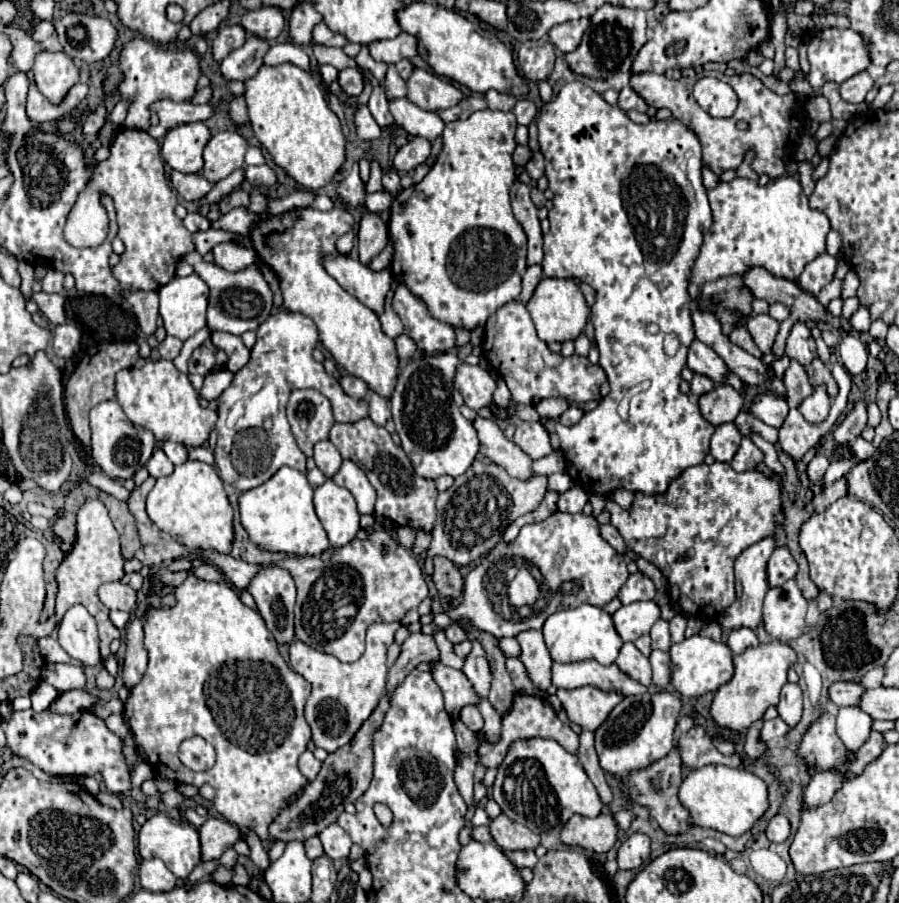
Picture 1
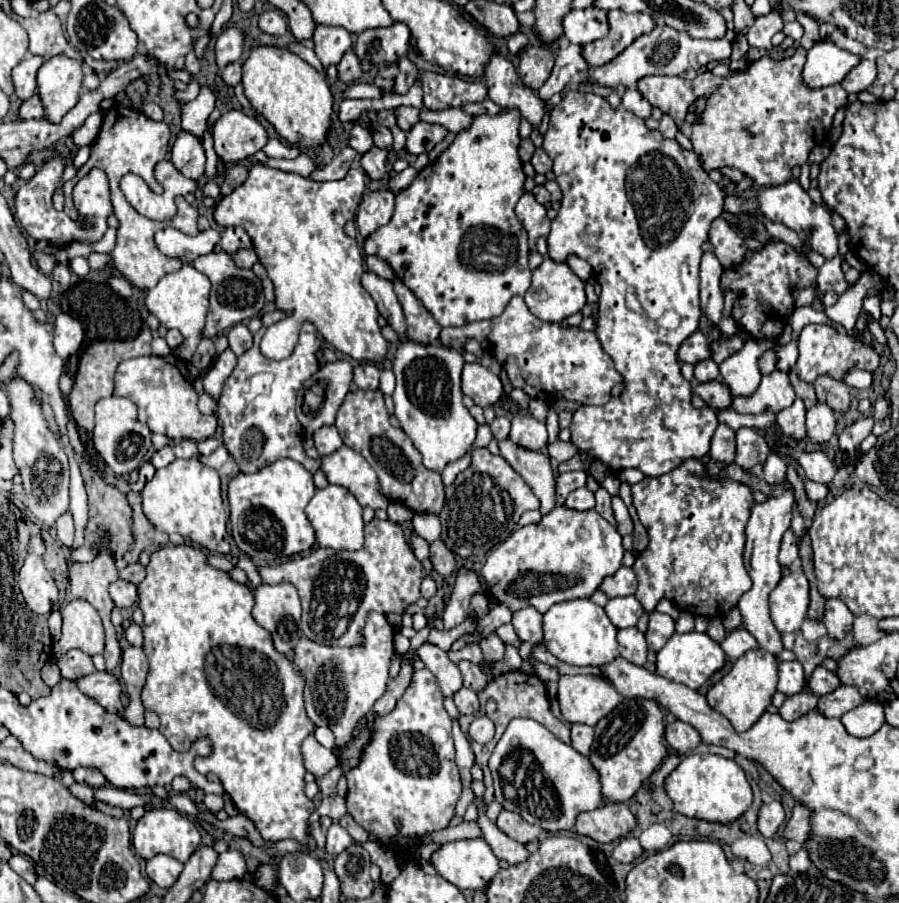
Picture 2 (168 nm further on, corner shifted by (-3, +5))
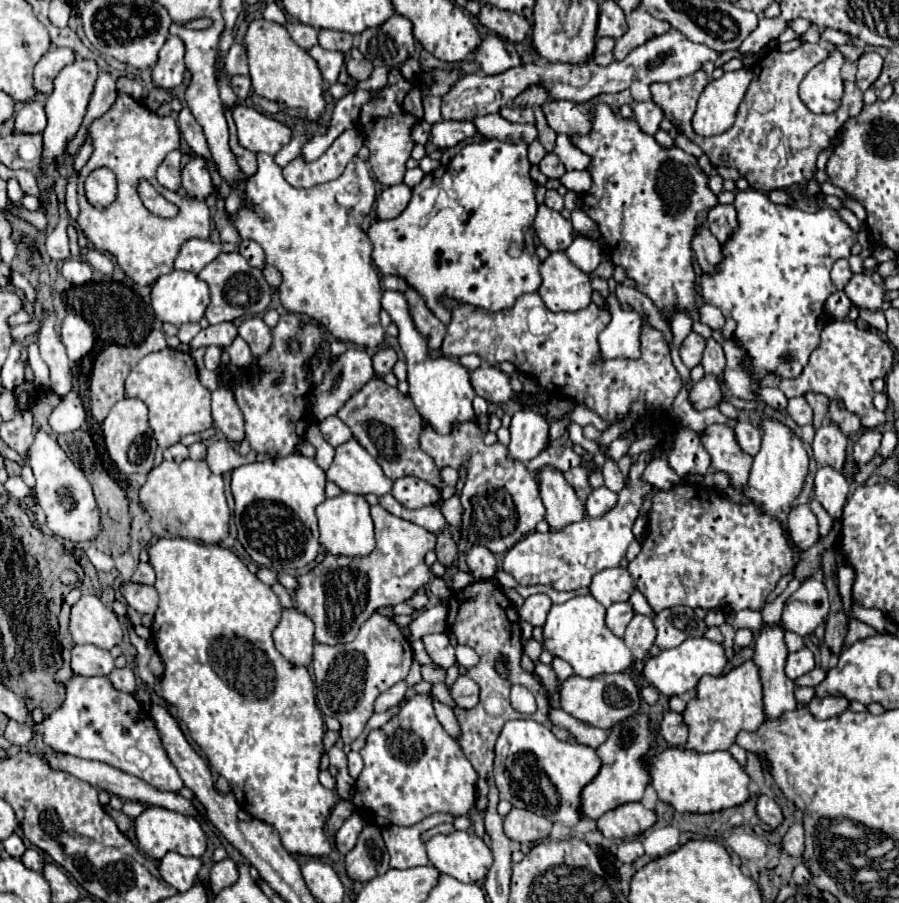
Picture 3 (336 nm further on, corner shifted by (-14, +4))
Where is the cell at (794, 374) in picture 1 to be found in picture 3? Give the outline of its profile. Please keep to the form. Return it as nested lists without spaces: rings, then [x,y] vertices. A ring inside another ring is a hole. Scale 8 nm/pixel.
[[[808,391],[804,397],[810,403],[810,407],[814,409],[814,425],[820,425],[828,413],[828,403],[830,403],[828,397],[824,397],[820,393],[812,393],[812,391]]]

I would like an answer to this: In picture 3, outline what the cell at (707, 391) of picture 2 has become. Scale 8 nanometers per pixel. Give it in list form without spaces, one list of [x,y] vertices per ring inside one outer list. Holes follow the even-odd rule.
[[[706,375],[698,383],[694,383],[690,391],[690,403],[694,409],[708,409],[716,407],[722,401],[722,387],[716,377]]]

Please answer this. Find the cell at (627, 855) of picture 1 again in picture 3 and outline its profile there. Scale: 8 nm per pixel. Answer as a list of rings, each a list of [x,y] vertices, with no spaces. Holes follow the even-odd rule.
[[[632,839],[632,841],[626,841],[618,847],[618,853],[616,857],[622,861],[622,863],[634,863],[636,859],[640,859],[644,855],[644,847],[638,839]]]

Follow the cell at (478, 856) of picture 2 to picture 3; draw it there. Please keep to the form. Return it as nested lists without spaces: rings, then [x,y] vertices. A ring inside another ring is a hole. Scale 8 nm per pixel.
[[[454,831],[452,835],[436,835],[426,843],[430,863],[462,883],[478,883],[492,867],[490,847],[468,831]]]

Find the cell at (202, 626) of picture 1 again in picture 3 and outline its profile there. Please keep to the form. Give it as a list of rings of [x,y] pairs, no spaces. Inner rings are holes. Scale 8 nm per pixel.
[[[174,537],[174,539],[158,539],[150,549],[150,565],[156,571],[156,591],[160,595],[160,605],[154,617],[154,625],[152,625],[152,635],[154,635],[154,643],[156,643],[156,651],[160,653],[162,661],[164,661],[164,675],[160,677],[160,681],[156,683],[156,693],[170,705],[176,707],[178,711],[178,719],[184,721],[184,725],[188,727],[188,733],[192,737],[192,741],[200,747],[200,751],[208,757],[210,767],[228,779],[232,793],[238,801],[238,805],[248,811],[254,819],[260,819],[272,827],[276,827],[276,831],[280,833],[282,845],[290,851],[290,853],[298,853],[298,855],[310,855],[310,857],[326,857],[332,851],[332,845],[328,841],[328,837],[324,835],[324,823],[332,811],[332,807],[336,805],[336,795],[334,791],[328,791],[320,785],[318,781],[318,773],[320,773],[320,757],[326,753],[324,751],[324,721],[322,715],[316,707],[314,701],[314,689],[312,689],[312,679],[306,671],[306,667],[302,665],[292,665],[288,659],[284,659],[278,649],[274,647],[272,641],[272,631],[280,621],[280,599],[274,595],[274,591],[264,585],[254,573],[248,571],[248,567],[228,549],[220,547],[220,545],[206,545],[200,541],[190,541],[190,539],[182,539],[182,537]]]

